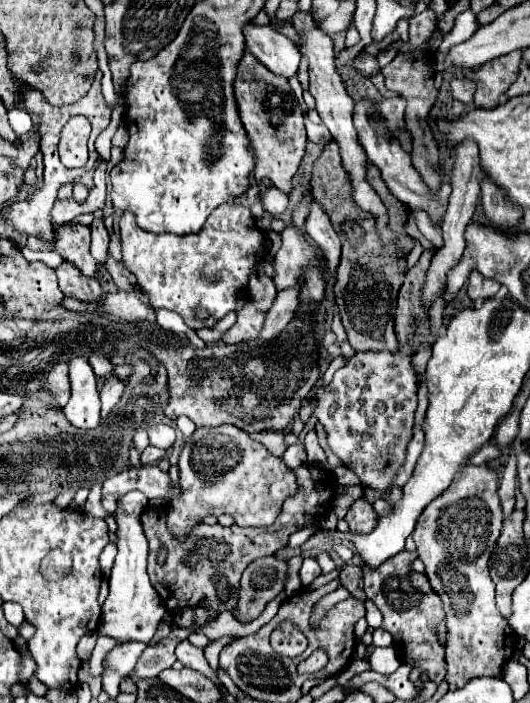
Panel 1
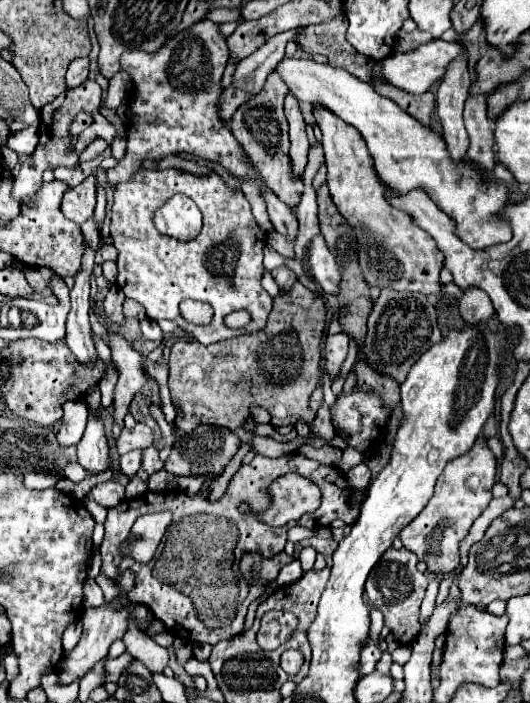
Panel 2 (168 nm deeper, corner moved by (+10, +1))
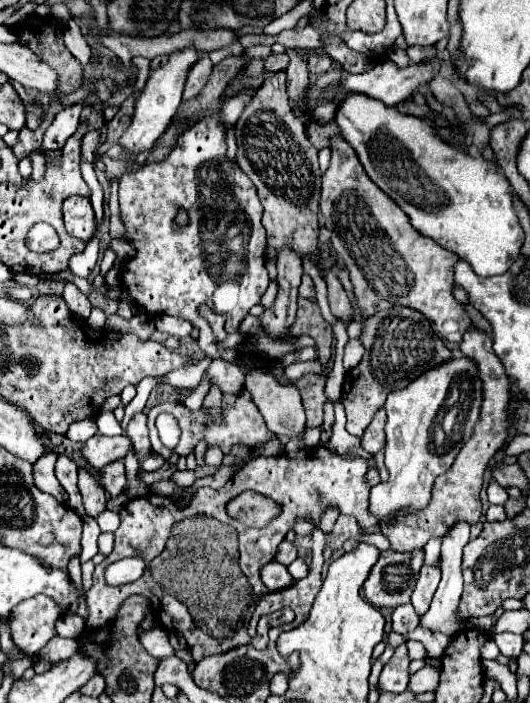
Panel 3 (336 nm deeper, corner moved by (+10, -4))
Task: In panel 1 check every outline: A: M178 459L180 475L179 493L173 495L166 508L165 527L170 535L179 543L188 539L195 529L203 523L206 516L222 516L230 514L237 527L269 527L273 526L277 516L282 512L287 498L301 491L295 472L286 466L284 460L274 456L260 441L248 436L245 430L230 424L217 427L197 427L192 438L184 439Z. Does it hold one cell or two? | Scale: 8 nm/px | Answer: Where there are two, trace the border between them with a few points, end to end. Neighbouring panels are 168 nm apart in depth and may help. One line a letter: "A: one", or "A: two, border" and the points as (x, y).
A: one

